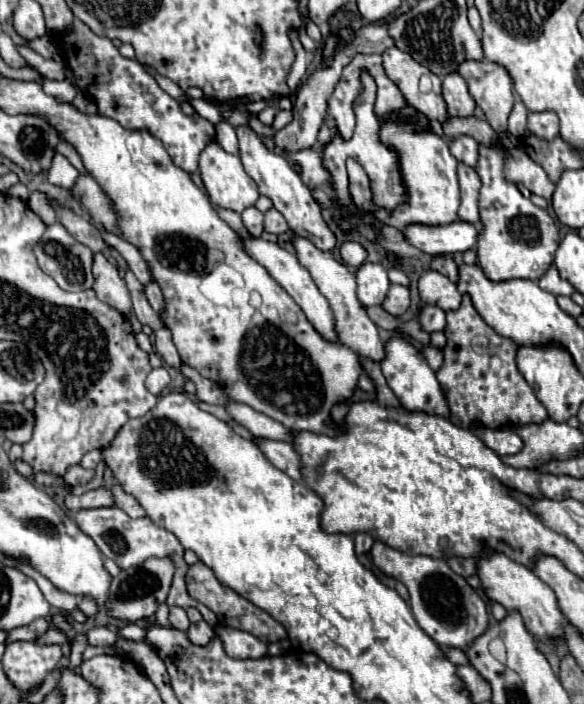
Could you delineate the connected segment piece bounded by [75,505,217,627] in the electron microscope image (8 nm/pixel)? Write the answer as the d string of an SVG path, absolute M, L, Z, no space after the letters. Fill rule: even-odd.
M99 507L99 509L81 509L77 515L75 515L75 521L79 525L79 529L83 533L87 533L95 545L101 549L101 553L107 557L107 559L113 559L119 563L121 569L129 569L129 567L135 567L139 563L143 563L145 559L149 557L167 557L167 559L173 559L173 565L175 565L175 577L173 577L173 585L171 585L171 591L169 591L169 597L167 597L167 605L179 605L183 609L187 607L197 607L203 615L203 619L215 627L217 625L217 615L213 615L213 611L209 611L209 607L205 607L203 603L197 603L195 599L189 597L187 593L187 587L185 587L185 573L187 573L187 563L183 561L183 547L181 543L177 541L177 537L173 533L169 533L167 529L155 525L149 517L139 517L139 519L131 519L125 511L121 511L119 507Z

